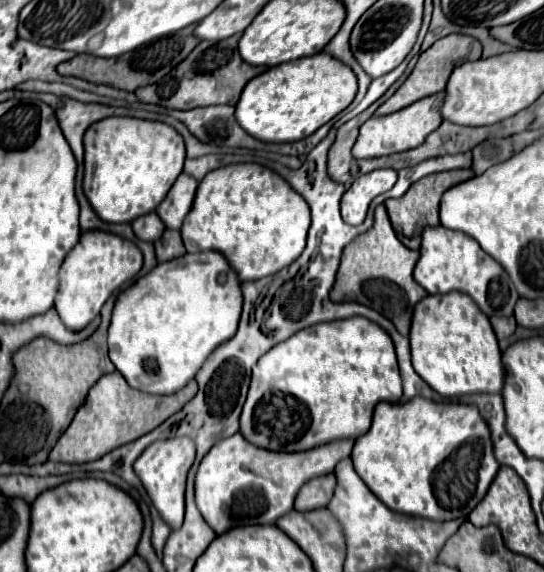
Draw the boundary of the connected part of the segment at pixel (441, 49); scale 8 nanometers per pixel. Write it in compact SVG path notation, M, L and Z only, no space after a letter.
M453 33L453 35L447 35L439 41L435 41L427 51L423 51L419 55L419 61L413 69L413 73L405 79L405 83L375 111L377 115L387 115L387 113L393 113L393 111L399 111L423 97L429 97L433 93L439 93L445 89L447 85L447 79L451 75L451 71L463 63L465 59L467 61L477 61L481 57L481 43L475 39L475 37L469 37L469 35L459 35L459 33Z

